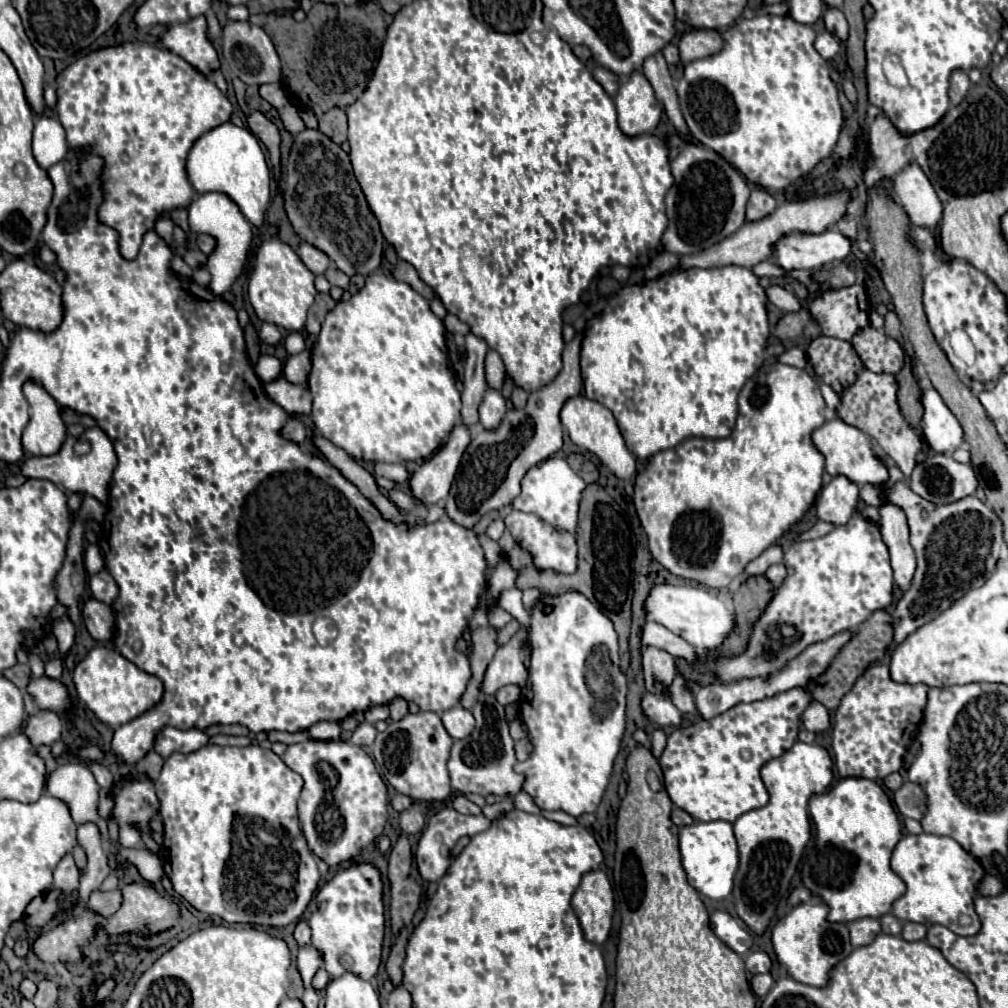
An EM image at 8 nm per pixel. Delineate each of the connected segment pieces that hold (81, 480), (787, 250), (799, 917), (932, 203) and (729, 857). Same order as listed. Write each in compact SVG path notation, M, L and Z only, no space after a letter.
M90 427L86 429L86 433L80 437L84 441L90 441L92 449L88 455L84 457L78 457L74 455L72 447L74 443L78 441L76 437L66 437L64 445L60 447L58 453L54 455L46 455L46 457L26 457L20 465L20 471L22 475L26 477L32 477L32 479L48 479L52 481L54 485L70 491L70 493L86 493L86 495L92 495L96 499L100 499L102 503L108 501L108 487L110 487L110 477L112 477L112 471L116 467L116 451L114 451L114 445L110 441L110 437L100 429L100 427Z
M826 231L820 235L790 233L774 247L774 259L786 271L814 269L824 263L844 261L852 253L852 239L840 231Z
M802 903L796 905L786 917L782 917L772 929L772 945L776 961L786 967L786 973L812 987L826 987L830 981L830 971L852 953L848 927L844 923L830 923L826 919L828 907L824 903Z
M910 163L894 177L892 191L912 223L926 225L930 229L940 223L942 203L918 163Z
M696 821L688 827L682 827L680 853L688 881L692 887L698 889L698 893L716 901L722 901L730 895L734 887L734 875L738 871L738 845L734 839L734 829L728 821Z

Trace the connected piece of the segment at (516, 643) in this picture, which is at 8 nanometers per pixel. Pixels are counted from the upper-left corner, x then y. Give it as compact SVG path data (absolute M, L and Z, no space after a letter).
M520 629L506 645L500 645L496 651L496 657L486 669L482 693L490 695L496 693L504 685L518 685L524 687L528 679L528 671L522 661L522 645L528 641L528 633Z

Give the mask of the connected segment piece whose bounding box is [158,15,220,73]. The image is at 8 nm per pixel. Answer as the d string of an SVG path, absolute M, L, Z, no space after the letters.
M200 15L188 23L170 25L164 37L158 43L164 49L186 59L190 65L200 69L202 73L210 73L218 69L218 55L212 43L206 39L206 17Z

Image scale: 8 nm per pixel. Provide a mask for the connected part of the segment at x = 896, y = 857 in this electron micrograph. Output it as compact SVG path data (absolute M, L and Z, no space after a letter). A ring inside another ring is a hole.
M930 833L902 837L892 853L892 871L906 883L906 893L892 905L894 917L906 923L938 923L964 937L976 935L980 931L982 923L974 911L974 897L984 877L984 867L952 837L940 837ZM964 917L966 925L960 923L960 919Z

